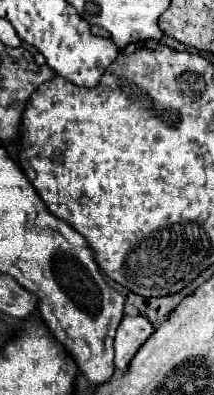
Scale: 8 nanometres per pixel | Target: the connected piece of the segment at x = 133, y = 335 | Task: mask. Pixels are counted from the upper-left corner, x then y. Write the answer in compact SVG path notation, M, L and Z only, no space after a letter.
M125 315L121 319L115 335L115 367L119 371L127 371L129 361L151 333L153 325L145 315Z

